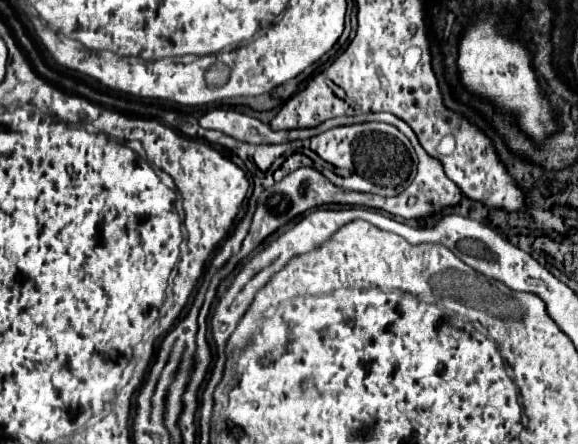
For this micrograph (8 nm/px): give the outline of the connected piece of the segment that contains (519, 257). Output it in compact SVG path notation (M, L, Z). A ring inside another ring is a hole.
M449 214L443 216L435 226L427 228L413 228L405 224L405 236L409 244L441 244L449 248L459 260L475 268L477 272L499 280L509 286L509 276L553 276L547 268L543 268L531 254L523 252L515 244L511 244L501 234L486 224L475 222L471 218L463 218L459 214Z

